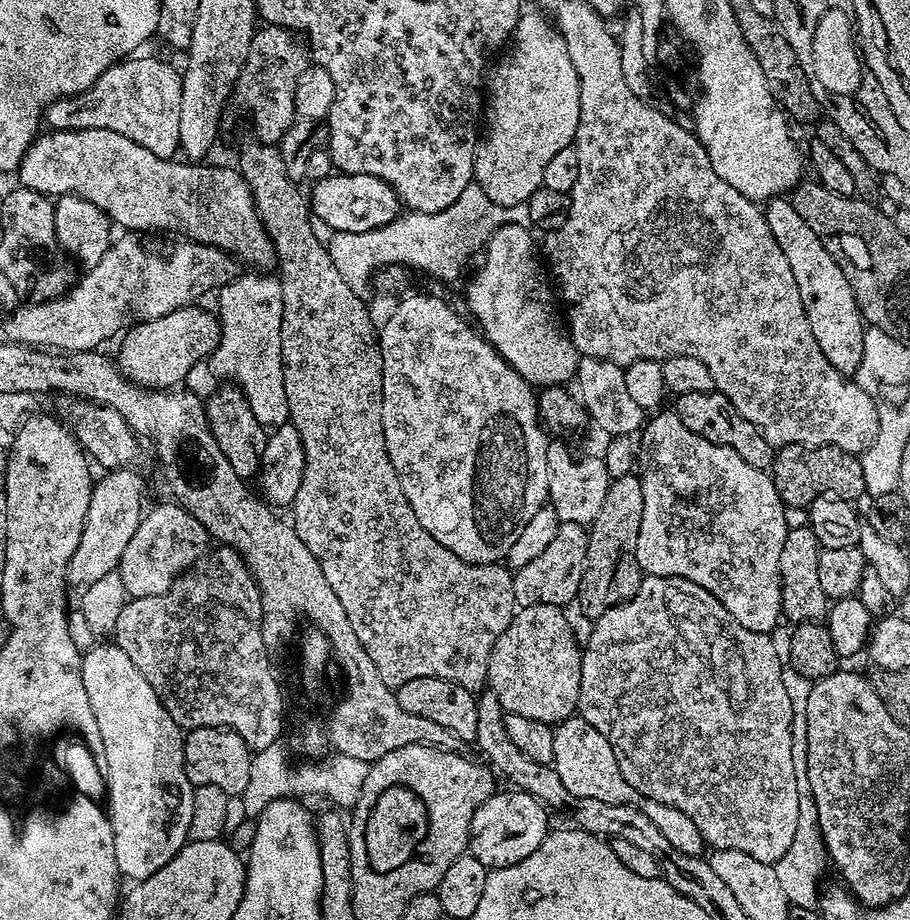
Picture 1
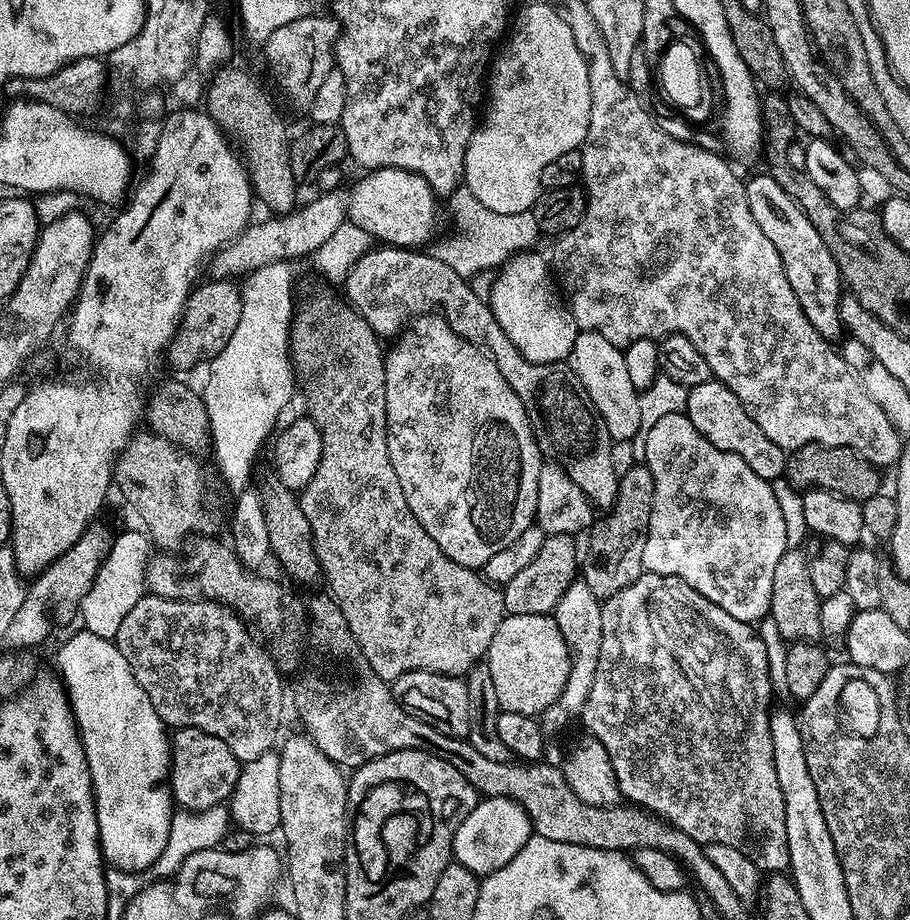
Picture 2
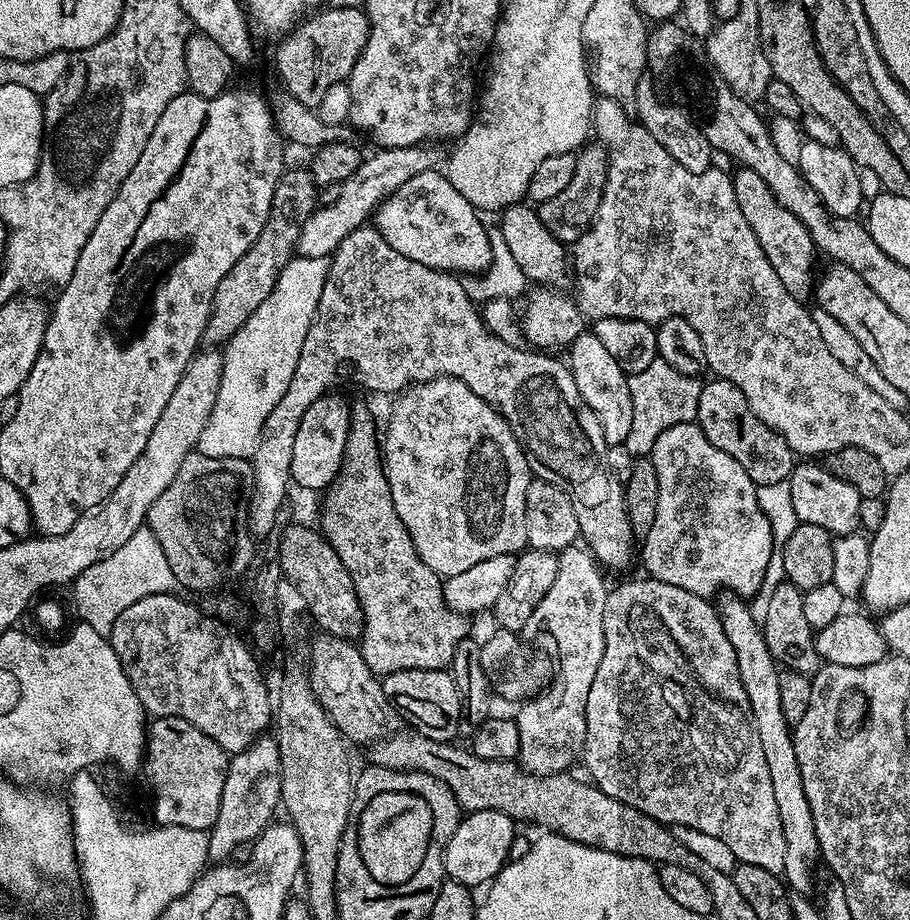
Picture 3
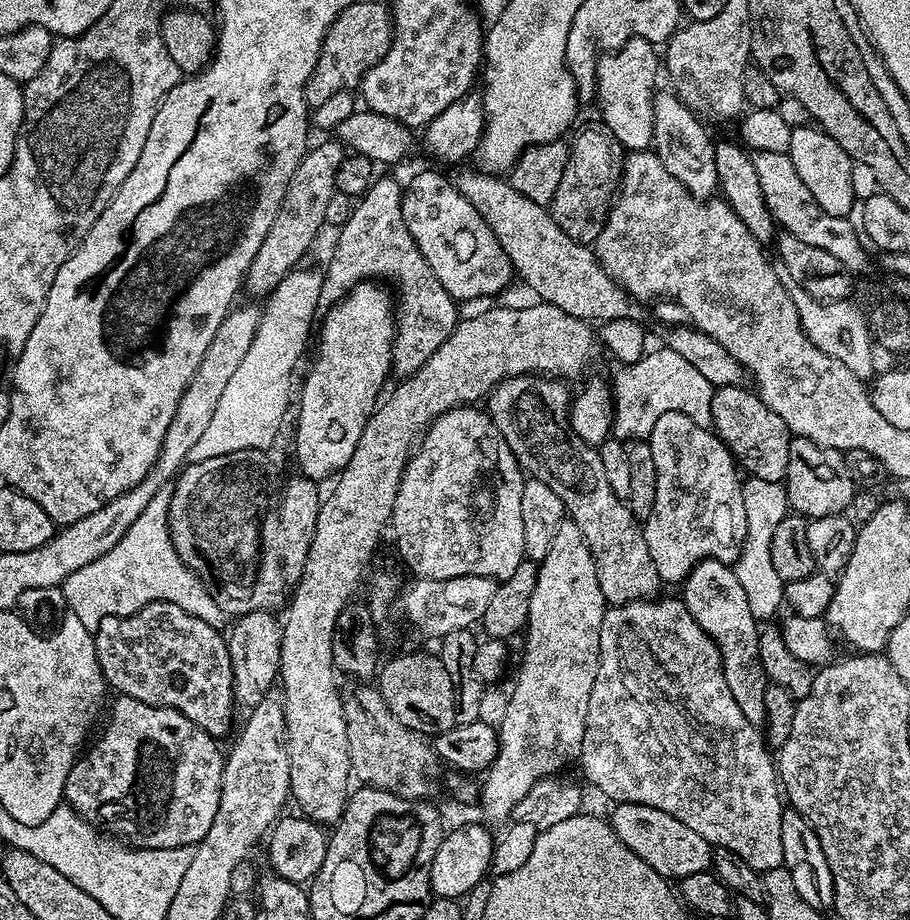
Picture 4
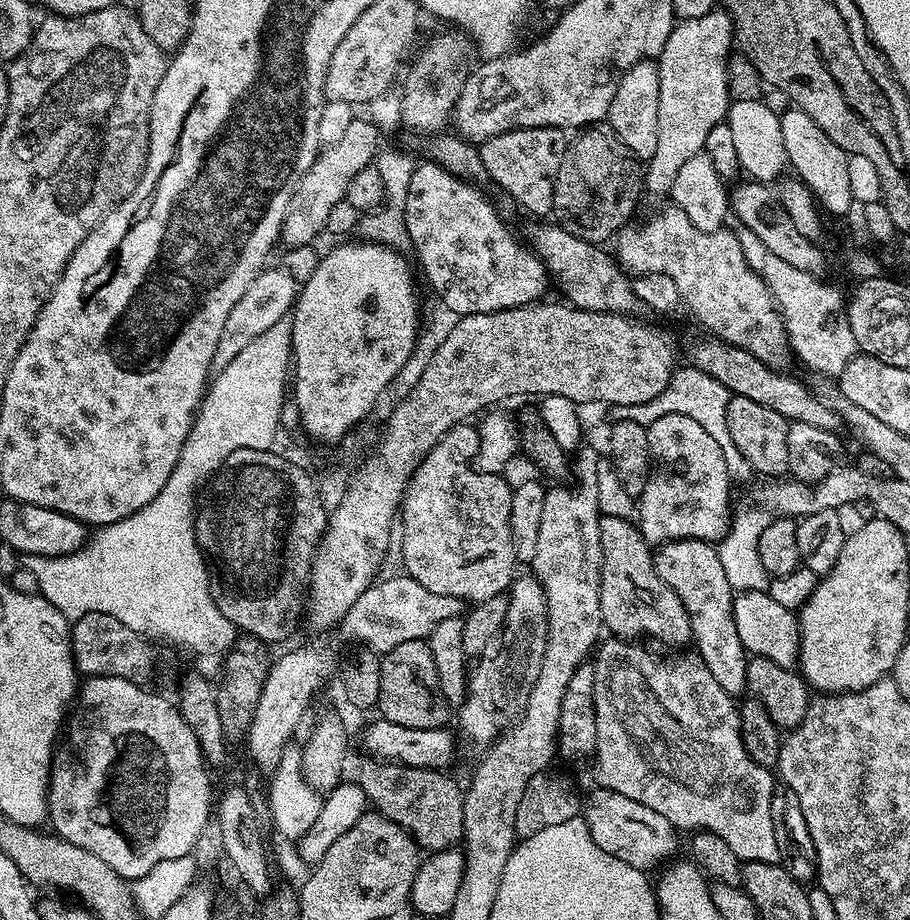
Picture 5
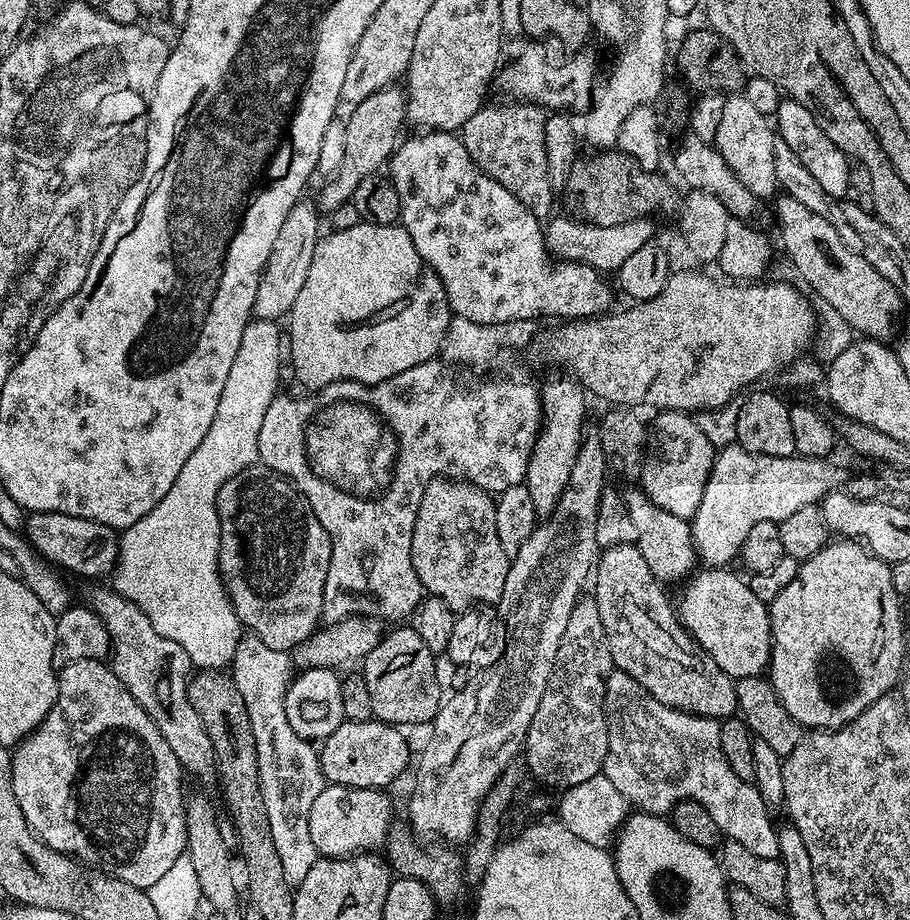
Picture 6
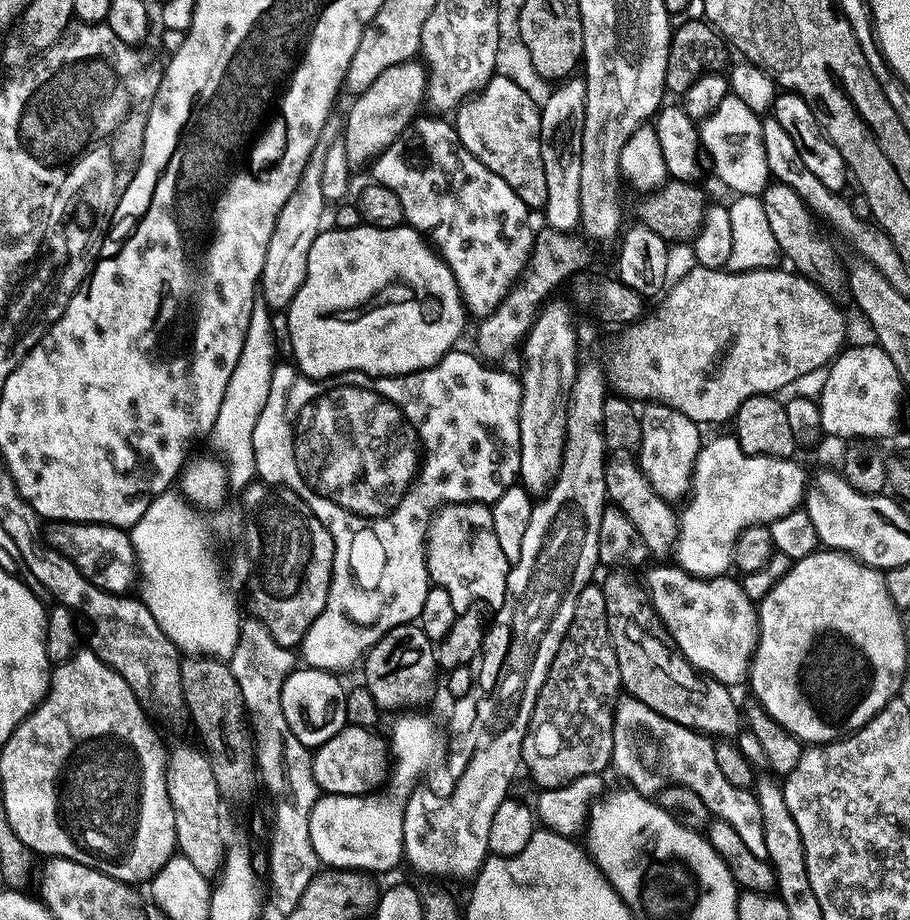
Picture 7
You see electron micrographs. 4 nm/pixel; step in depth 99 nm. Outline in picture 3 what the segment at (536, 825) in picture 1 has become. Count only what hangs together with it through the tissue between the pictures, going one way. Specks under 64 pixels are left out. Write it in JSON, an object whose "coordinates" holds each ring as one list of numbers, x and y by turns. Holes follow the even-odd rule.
{"coordinates":[[498,810,468,812,454,830,450,842,446,842,445,877,470,889,475,889,476,884,487,885,504,869,513,855,512,843,516,840,516,828,518,828,517,821]]}

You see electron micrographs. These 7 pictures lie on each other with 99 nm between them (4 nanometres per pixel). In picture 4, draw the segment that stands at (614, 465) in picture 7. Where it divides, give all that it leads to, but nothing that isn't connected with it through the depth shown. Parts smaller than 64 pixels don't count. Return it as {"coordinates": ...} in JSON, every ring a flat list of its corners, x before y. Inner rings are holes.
{"coordinates":[[702,560,682,581,682,599,702,630,717,644,726,684,742,713,756,728,766,724,766,690,770,683,760,661,760,633,758,621,751,614,746,593,736,577,735,567,723,560]]}

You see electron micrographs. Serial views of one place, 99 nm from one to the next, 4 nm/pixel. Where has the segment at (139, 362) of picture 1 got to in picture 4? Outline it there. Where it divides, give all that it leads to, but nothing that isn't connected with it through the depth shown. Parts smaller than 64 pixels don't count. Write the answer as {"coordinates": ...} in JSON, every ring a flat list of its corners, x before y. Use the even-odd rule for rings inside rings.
{"coordinates":[[330,138,321,144,313,143,302,162,298,162,298,170,294,170,294,178,290,178,290,186,286,186,282,206,270,230,266,230,266,238,262,238,262,246,258,246,258,254,254,254,254,262,250,262,250,270,244,276,243,287,250,295,267,297,311,250,320,228,325,227,326,206,336,192,336,171,342,166,345,155,345,146,338,139]]}

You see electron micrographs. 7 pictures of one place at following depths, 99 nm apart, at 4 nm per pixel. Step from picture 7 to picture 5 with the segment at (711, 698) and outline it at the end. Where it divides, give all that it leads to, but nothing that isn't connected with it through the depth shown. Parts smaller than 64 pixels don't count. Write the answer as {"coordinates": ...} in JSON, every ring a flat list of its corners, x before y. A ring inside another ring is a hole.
{"coordinates":[[600,518,600,619,616,638,653,636,664,644,684,644,692,640,690,618,674,590,656,573,653,549,631,519]]}

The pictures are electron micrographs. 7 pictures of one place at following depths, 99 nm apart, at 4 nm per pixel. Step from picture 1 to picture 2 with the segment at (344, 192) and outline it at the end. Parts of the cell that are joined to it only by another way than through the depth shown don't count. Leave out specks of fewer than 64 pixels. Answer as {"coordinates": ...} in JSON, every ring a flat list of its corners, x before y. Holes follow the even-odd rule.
{"coordinates":[[377,168,364,174,350,191,347,219,381,245,416,250,436,228,436,203,438,197,426,178,401,168]]}

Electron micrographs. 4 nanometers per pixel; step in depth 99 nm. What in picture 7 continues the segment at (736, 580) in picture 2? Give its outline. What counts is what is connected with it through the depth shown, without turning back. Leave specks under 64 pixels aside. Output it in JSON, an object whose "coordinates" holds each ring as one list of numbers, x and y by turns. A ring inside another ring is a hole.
{"coordinates":[[661,402,645,403,639,409,639,413,642,426,642,438,638,449,640,468,646,474,650,486,658,490,663,500,676,502,678,499,679,501,689,491,692,484,696,456,702,447,701,425,686,418,686,414,674,410,669,404]]}

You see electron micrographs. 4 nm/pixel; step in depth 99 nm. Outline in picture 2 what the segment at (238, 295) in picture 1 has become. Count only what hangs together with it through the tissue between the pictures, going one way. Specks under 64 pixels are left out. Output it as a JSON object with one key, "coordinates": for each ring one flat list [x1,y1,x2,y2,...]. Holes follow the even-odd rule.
{"coordinates":[[283,260,248,273,240,289,242,314,238,318,238,327,234,329,230,342,226,342,226,350,222,350,222,354,218,354,206,365,208,377,204,380,202,395,208,415,210,452,216,455,215,467,222,473,229,489,249,487,247,484,252,480,252,463,260,452,260,446,271,432,276,419,283,414,284,407,292,400,294,369,290,345,294,319,292,287,296,284,292,268,289,261]]}

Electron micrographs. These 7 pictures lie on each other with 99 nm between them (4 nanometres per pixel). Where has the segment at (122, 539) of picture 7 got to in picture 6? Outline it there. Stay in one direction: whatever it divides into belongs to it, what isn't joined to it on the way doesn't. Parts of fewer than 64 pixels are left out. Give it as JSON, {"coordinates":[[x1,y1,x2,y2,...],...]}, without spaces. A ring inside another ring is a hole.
{"coordinates":[[33,512,25,519,22,532,28,535,33,548,31,551,35,555,44,557,49,564,65,573,77,572,80,576,111,573,120,554,118,536,113,529,90,518,78,518,74,514]]}

